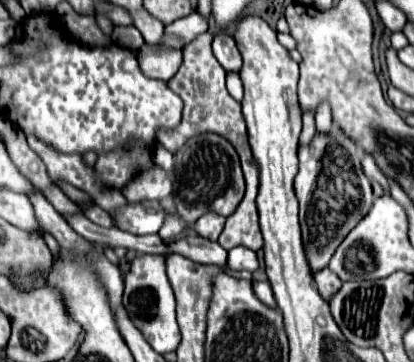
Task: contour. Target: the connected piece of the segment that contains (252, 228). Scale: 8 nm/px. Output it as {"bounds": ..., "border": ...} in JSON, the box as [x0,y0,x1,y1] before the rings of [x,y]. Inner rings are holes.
{"bounds":[218,171,262,251],"border":[[[244,171],[246,177],[246,195],[238,209],[226,219],[226,227],[218,239],[224,249],[232,249],[244,245],[252,251],[262,249],[262,233],[258,225],[258,209],[256,209],[256,195],[258,195],[258,171]]]}

